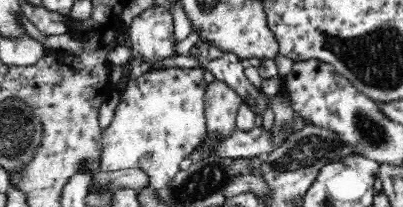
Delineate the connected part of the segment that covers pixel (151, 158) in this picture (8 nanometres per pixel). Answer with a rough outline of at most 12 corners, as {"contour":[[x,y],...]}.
{"contour":[[202,68],[144,70],[103,131],[101,171],[154,191],[207,135]]}

